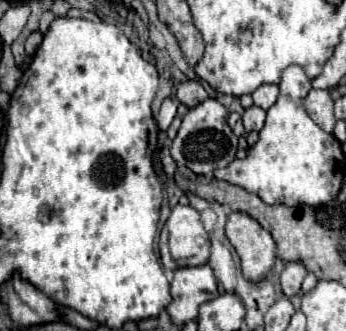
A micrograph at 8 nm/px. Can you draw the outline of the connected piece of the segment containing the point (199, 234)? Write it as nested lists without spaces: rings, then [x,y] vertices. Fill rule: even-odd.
[[[176,206],[160,232],[160,258],[164,268],[202,266],[210,256],[210,240],[200,212],[192,206]]]

